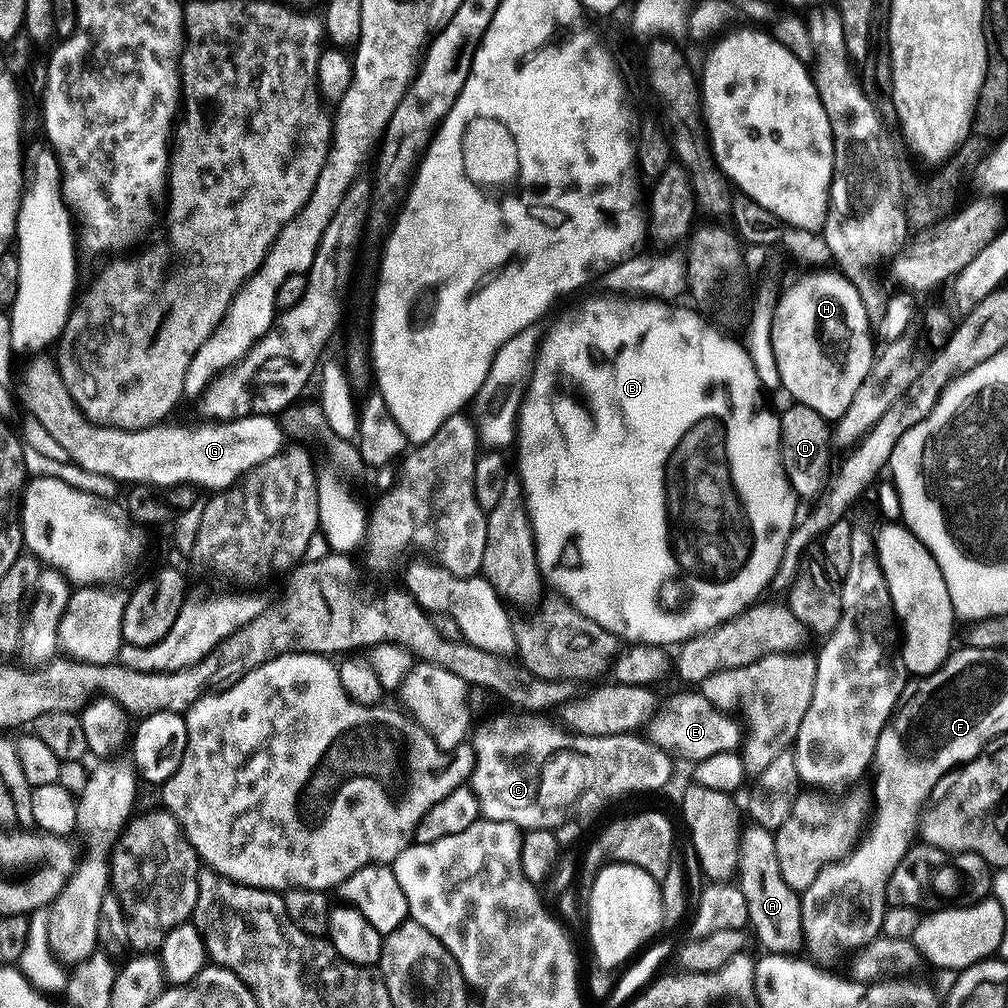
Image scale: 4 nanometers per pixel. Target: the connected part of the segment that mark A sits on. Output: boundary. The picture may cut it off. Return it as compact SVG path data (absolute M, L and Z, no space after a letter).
M752 826L749 829L749 832L747 829L743 833L740 841L738 869L738 883L748 907L748 924L755 941L757 938L764 950L777 956L796 956L804 948L801 893L786 886L786 878L782 878L775 835L767 828Z

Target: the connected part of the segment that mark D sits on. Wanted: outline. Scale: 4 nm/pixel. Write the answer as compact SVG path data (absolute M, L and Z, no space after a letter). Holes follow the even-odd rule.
M789 403L789 408L779 413L780 419L780 457L786 478L797 497L819 497L830 483L832 464L832 446L834 432L829 421L818 414L818 410L810 410L810 406ZM832 464L832 465L831 465ZM828 467L829 472L828 472Z

